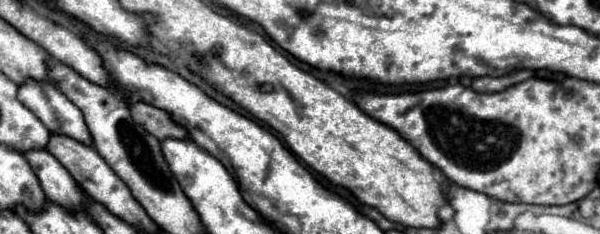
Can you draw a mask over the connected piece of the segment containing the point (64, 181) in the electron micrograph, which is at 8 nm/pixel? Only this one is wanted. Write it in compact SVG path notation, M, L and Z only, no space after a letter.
M30 149L24 151L26 161L34 169L42 191L46 197L70 211L78 211L80 203L84 199L82 189L72 179L72 175L52 157L46 149Z

